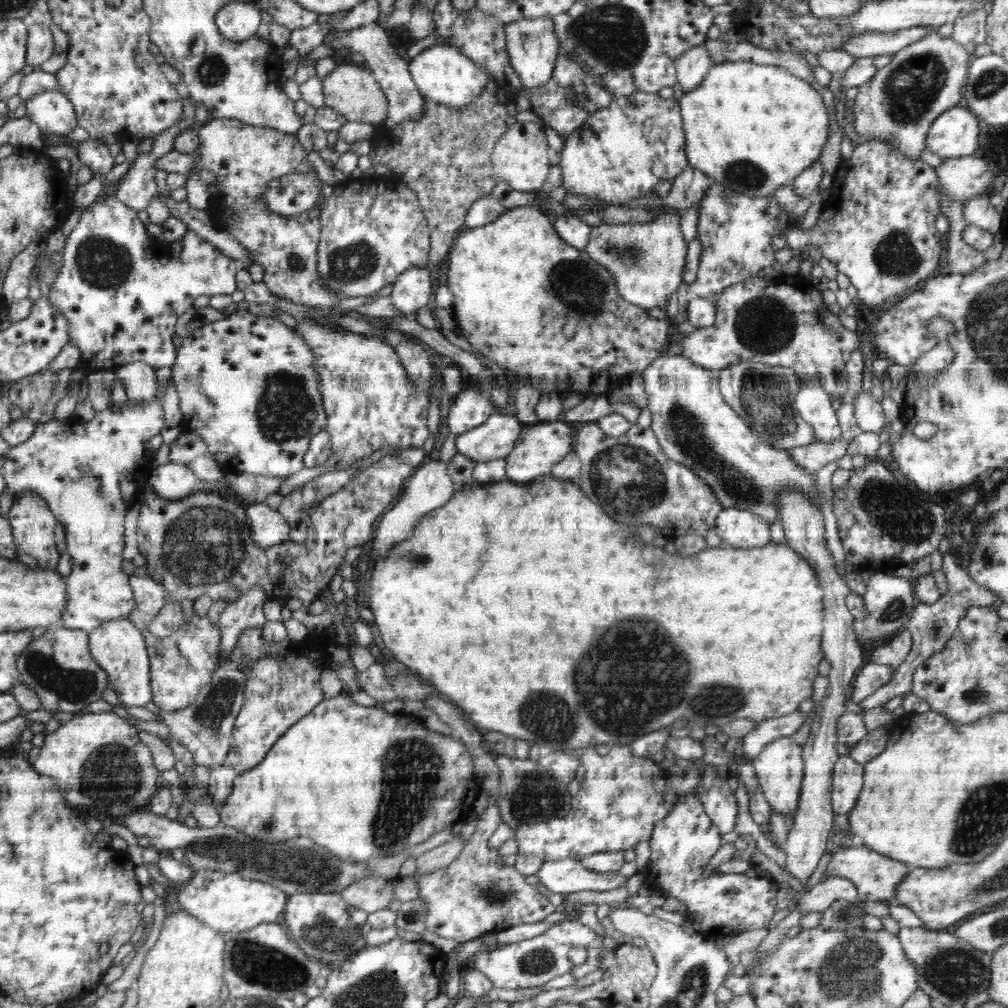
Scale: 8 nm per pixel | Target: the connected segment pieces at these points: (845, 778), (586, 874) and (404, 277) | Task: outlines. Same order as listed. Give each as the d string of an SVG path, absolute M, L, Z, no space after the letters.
M840 755L833 766L831 808L837 815L850 816L864 782L865 764L858 764L850 755Z
M572 858L546 861L536 875L550 893L567 895L588 890L606 892L624 887L629 880L628 876L622 876L619 872L593 872Z
M416 266L404 271L392 283L389 297L398 312L408 314L426 306L434 289L430 268Z

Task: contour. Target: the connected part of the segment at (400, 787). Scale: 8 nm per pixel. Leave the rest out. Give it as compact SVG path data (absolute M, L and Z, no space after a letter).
M346 692L332 698L325 697L310 714L294 723L272 745L272 748L256 766L246 769L246 772L241 772L234 779L227 799L217 806L217 810L220 814L221 825L236 828L252 839L276 844L292 840L294 836L308 836L320 847L328 849L333 856L342 859L342 861L362 863L398 855L400 852L416 846L416 844L424 843L430 836L435 836L437 832L442 832L453 824L466 820L475 811L477 797L472 796L472 792L470 792L470 788L476 786L474 776L474 759L461 740L455 740L452 736L446 736L426 728L420 719L414 718L411 714L388 712L380 704L368 707L354 703L349 693Z

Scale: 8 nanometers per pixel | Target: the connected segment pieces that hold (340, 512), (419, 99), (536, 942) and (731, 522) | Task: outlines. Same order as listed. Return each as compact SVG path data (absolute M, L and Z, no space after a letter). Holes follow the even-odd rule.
M383 456L376 464L362 470L338 492L327 496L317 507L309 511L307 537L302 544L288 540L262 549L253 543L245 504L235 504L220 497L217 492L206 490L194 492L182 499L166 500L158 496L153 489L146 489L137 518L139 553L146 558L145 566L149 572L147 576L164 583L166 591L170 593L166 606L150 621L148 630L155 636L166 638L179 629L184 623L180 605L184 599L195 601L208 594L214 603L222 599L234 602L240 594L246 594L254 585L262 585L267 598L285 601L289 598L299 598L303 602L303 610L308 613L310 604L318 598L323 598L332 577L344 564L344 556L348 549L362 546L374 538L380 517L391 508L390 504L401 494L401 489L405 488L415 470L414 466L409 466L400 457Z
M371 22L364 26L352 28L352 30L345 33L330 31L324 37L322 44L326 44L327 47L331 48L333 55L337 52L340 52L340 54L360 52L364 56L369 70L374 73L375 79L384 91L389 104L387 117L383 121L384 127L392 128L392 126L396 126L396 124L405 120L421 117L424 112L425 99L410 74L409 60L405 57L400 58L397 55L396 49L388 40L388 35L386 29L380 26L378 22Z
M565 920L554 923L538 936L524 939L516 944L494 946L494 950L490 952L476 953L475 968L480 969L480 972L489 978L491 986L502 989L518 990L539 987L557 976L562 976L562 974L571 974L578 980L592 974L603 964L599 956L603 951L603 937L581 922ZM581 947L588 951L588 959L584 964L574 966L570 962L570 950Z
M730 507L717 514L714 529L724 544L747 549L771 542L770 525L758 513Z

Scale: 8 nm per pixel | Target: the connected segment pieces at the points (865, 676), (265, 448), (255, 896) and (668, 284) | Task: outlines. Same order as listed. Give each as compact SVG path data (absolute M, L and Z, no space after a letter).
M866 662L854 677L853 692L850 698L860 703L866 696L870 696L878 688L884 686L892 678L892 674L894 672L887 664Z
M246 310L245 312L233 312L222 320L209 322L202 326L202 329L197 329L188 334L183 339L183 344L177 349L177 356L172 369L172 380L178 397L180 397L180 409L184 416L184 425L188 430L194 430L196 434L202 438L208 447L208 451L218 462L223 474L236 475L242 473L276 477L284 479L293 474L300 472L304 467L304 456L310 446L310 440L314 435L324 431L327 422L327 413L325 412L323 395L320 389L320 378L317 372L317 359L313 354L310 346L300 333L288 328L282 321L275 317L266 315L259 317Z
M198 870L177 893L178 902L184 911L223 934L244 932L258 924L276 922L290 898L280 888L275 888L271 884L222 870Z
M667 209L662 211L651 221L606 225L601 224L591 227L589 241L584 251L590 255L590 258L601 264L615 280L618 294L629 303L636 306L651 308L665 308L668 304L667 298L677 292L678 286L683 280L685 270L685 258L689 243L686 242L680 231L680 216L677 210Z

